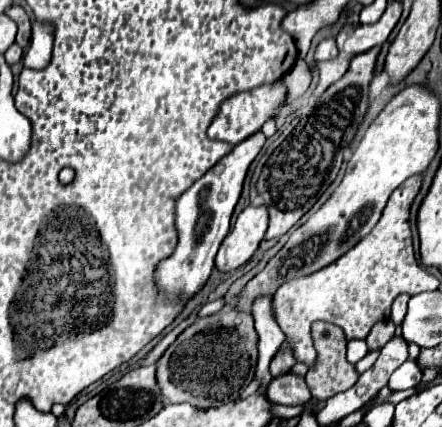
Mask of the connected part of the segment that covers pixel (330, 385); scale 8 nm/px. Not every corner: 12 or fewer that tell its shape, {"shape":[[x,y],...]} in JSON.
{"shape":[[313,323],[317,363],[305,375],[315,399],[353,387],[343,330]]}

